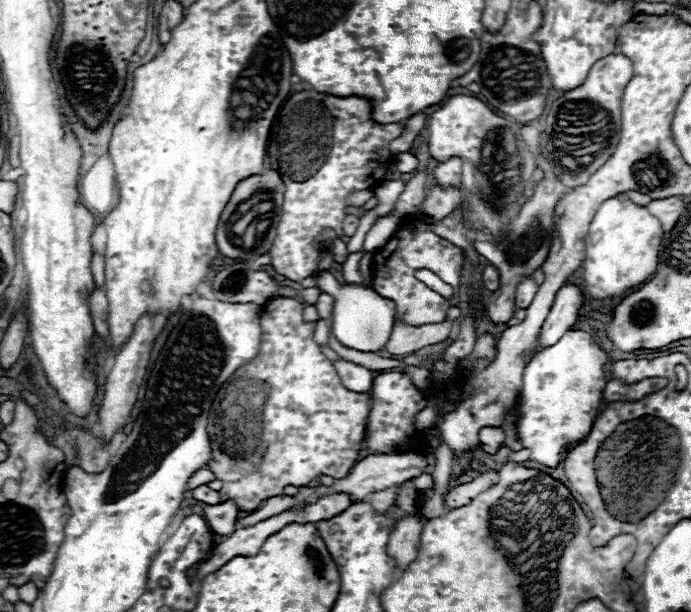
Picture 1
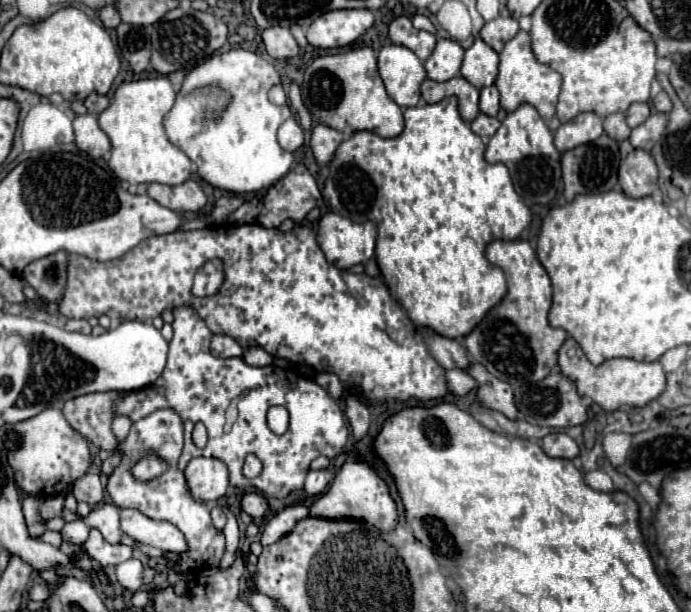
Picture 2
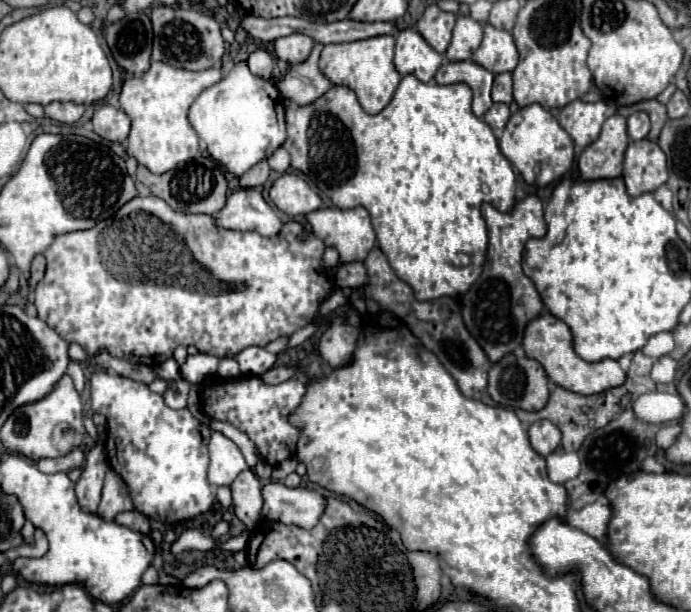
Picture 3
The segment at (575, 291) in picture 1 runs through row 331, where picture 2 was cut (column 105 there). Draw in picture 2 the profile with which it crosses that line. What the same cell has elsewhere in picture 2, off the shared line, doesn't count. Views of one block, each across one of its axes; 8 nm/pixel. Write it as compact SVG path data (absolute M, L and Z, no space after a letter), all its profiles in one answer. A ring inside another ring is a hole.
M90 532L90 538L86 540L86 552L90 558L100 562L102 566L118 566L120 562L132 558L132 548L122 544L108 544L102 540L100 532Z

